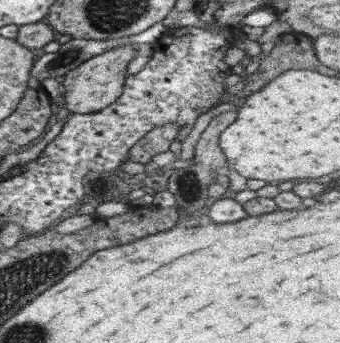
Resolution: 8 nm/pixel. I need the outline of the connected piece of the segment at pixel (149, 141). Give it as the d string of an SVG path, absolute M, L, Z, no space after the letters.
M166 124L162 127L150 130L140 140L136 140L134 146L128 150L129 160L134 163L151 166L151 158L169 150L170 142L178 134L176 124Z

